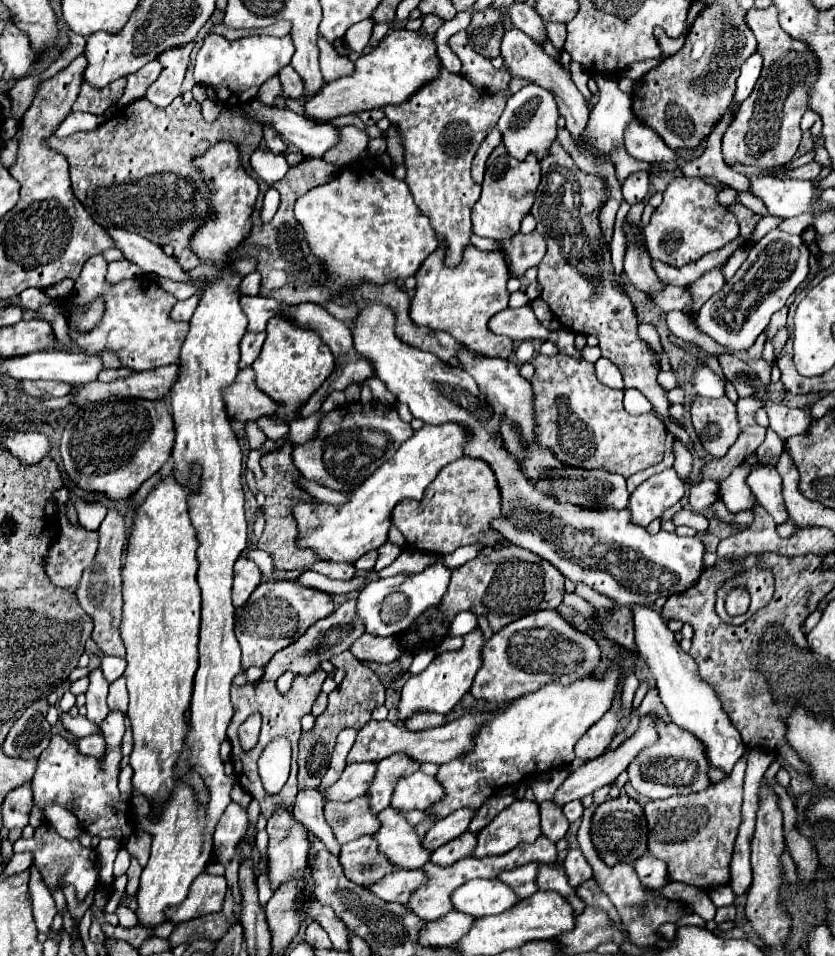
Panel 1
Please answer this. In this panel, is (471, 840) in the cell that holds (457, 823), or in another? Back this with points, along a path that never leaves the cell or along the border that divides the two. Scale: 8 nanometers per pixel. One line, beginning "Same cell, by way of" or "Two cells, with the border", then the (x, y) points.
Two cells, with the border (432, 852), (468, 830)

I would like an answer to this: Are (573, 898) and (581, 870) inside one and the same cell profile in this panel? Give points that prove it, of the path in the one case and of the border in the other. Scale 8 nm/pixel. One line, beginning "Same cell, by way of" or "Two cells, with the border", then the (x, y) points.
Two cells, with the border (568, 851), (567, 856), (565, 857), (564, 870), (566, 876), (568, 877), (569, 885), (572, 885), (573, 887), (577, 888)

